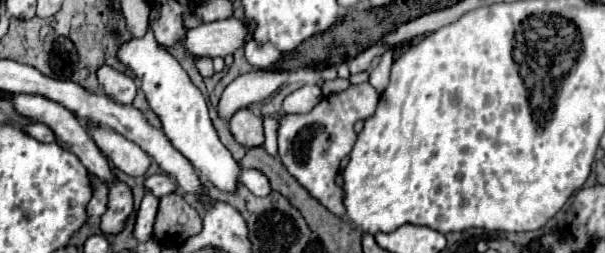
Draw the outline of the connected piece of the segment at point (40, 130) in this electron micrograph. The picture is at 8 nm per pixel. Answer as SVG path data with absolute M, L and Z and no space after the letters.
M31 124L31 126L25 128L25 132L31 134L33 138L37 138L39 142L53 142L53 140L55 140L55 134L53 134L51 128L45 126L45 124Z

